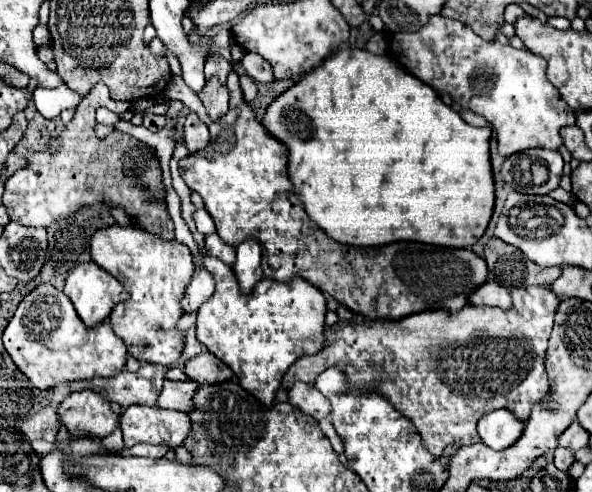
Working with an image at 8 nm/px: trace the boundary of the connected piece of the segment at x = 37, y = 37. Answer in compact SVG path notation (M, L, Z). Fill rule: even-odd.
M38 24L33 31L33 41L36 48L39 48L51 40L51 36L47 26Z

